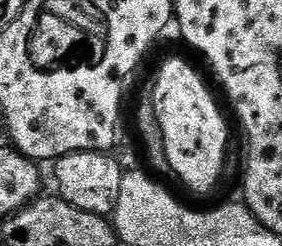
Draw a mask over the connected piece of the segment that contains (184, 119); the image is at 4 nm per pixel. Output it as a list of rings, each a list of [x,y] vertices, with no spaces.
[[[169,58],[161,66],[157,74],[157,83],[151,87],[153,103],[159,124],[163,128],[165,141],[165,159],[169,161],[169,170],[177,173],[177,178],[189,190],[197,194],[205,194],[217,186],[221,173],[225,170],[225,149],[229,146],[229,130],[225,127],[225,118],[217,107],[211,91],[205,82],[181,58]]]

